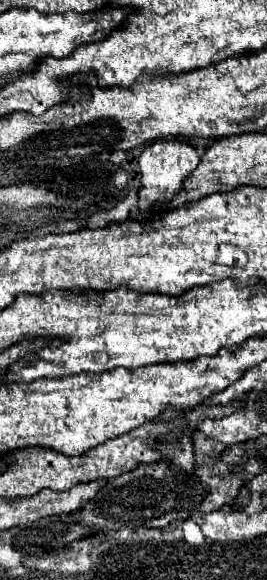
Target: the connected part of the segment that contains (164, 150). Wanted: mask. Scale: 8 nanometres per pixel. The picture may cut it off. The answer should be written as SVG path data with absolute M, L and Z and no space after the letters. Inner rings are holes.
M156 140L146 146L146 150L140 154L140 174L142 174L142 188L140 188L140 212L150 216L154 210L158 210L162 204L168 202L176 192L180 192L180 186L184 184L184 178L192 174L192 170L198 166L198 154L194 146L180 142L180 140Z

